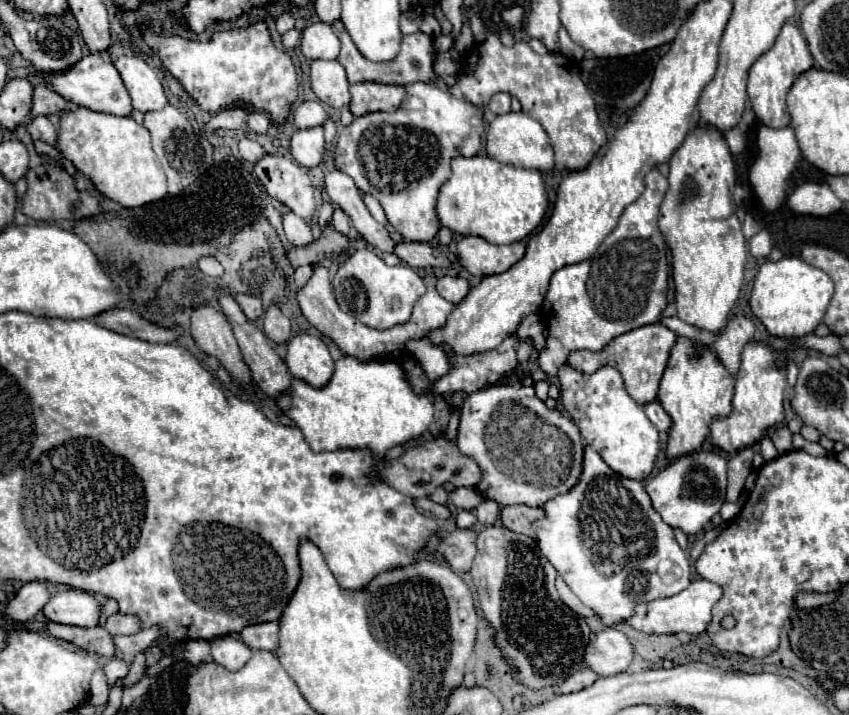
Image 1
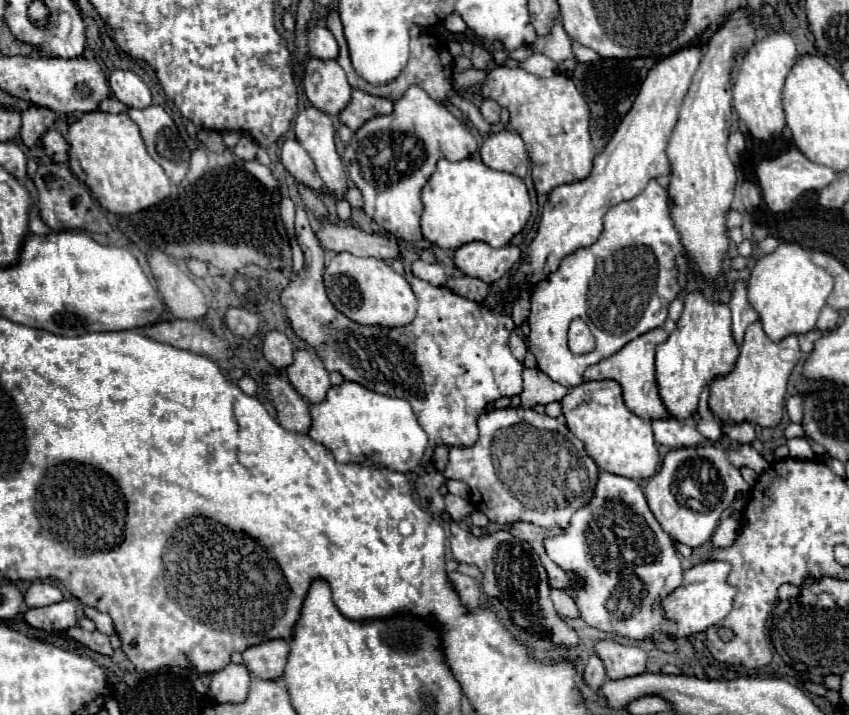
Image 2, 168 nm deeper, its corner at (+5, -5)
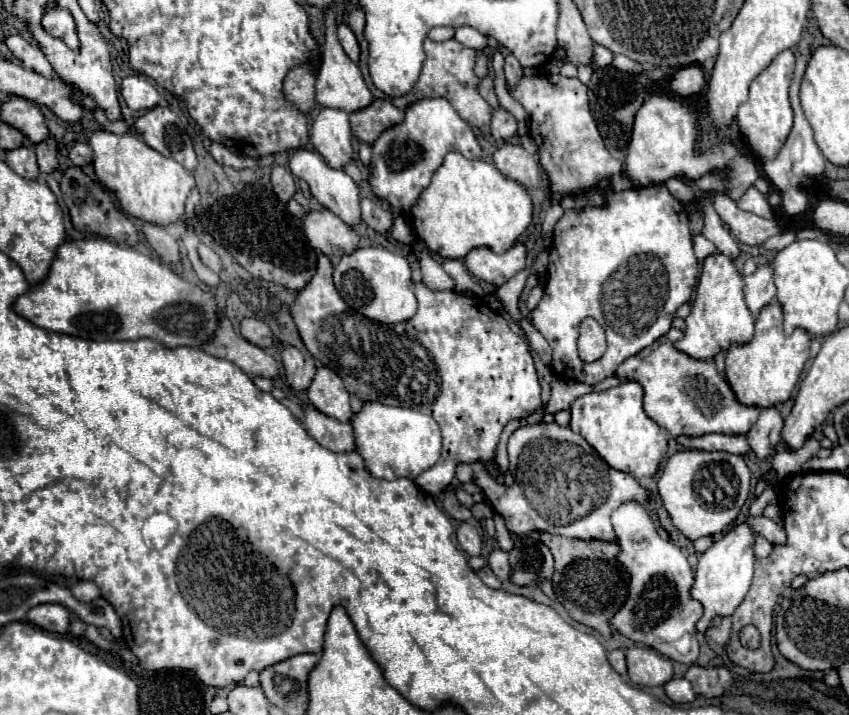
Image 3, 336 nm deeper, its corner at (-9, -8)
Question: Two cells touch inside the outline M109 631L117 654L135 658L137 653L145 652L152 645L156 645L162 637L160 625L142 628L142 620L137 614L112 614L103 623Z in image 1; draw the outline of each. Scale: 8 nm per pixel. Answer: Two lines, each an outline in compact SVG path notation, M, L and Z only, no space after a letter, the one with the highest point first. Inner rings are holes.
M117 612L112 614L103 623L105 629L112 637L118 635L133 635L142 630L142 620L137 614L124 614Z
M153 625L150 628L142 628L140 632L133 635L118 635L112 637L117 654L135 658L137 653L145 652L152 645L156 645L162 637L160 625Z

